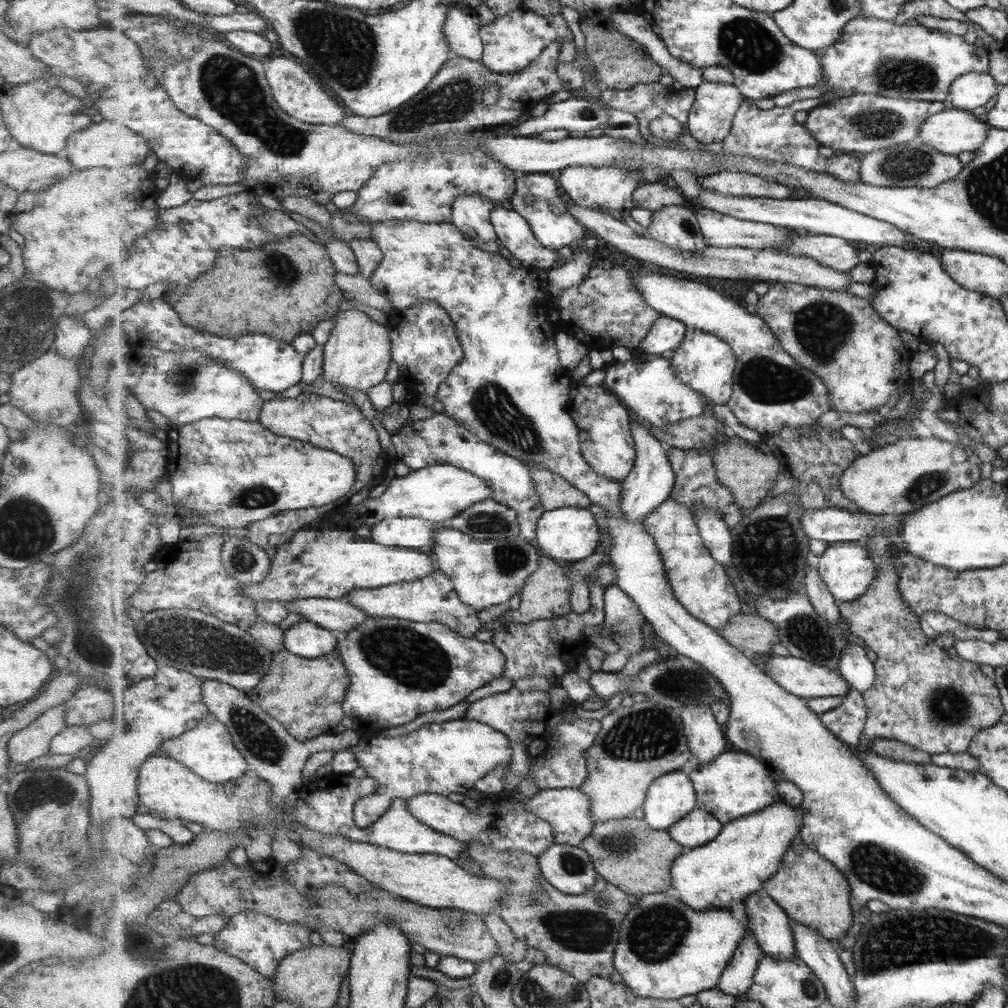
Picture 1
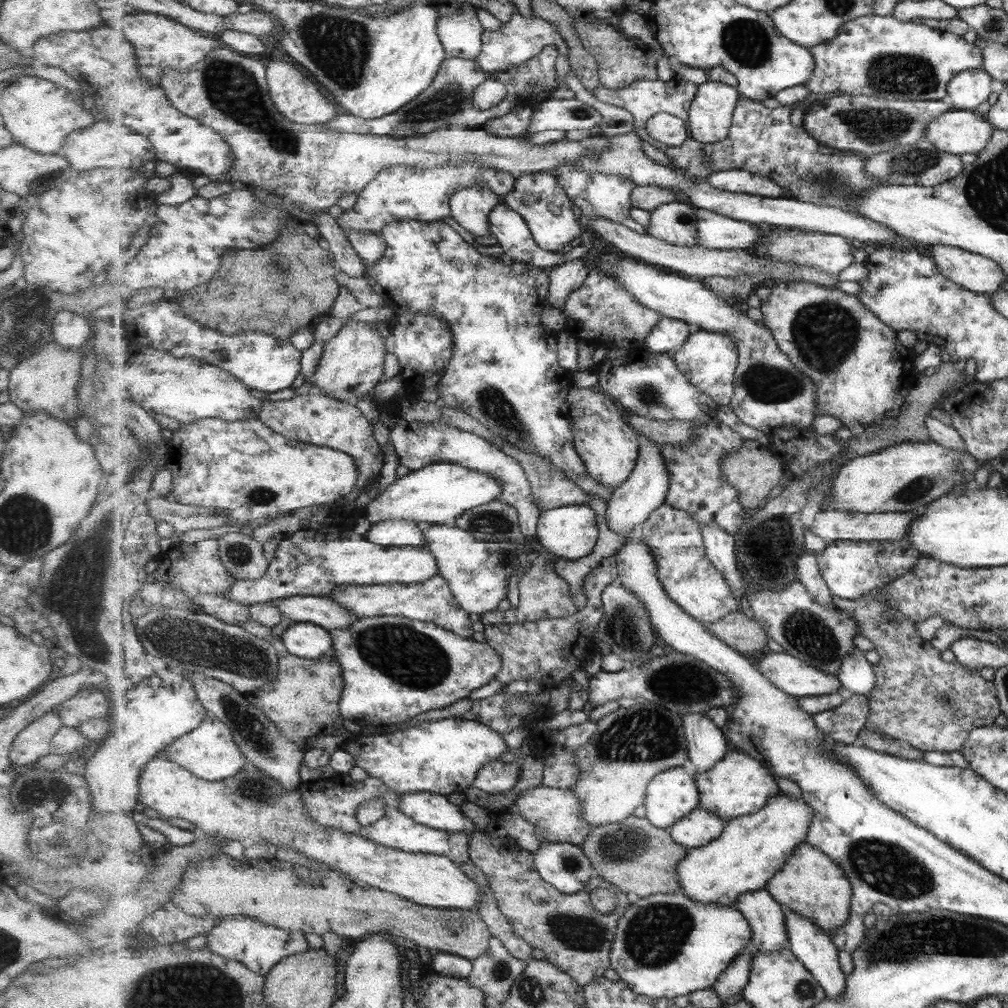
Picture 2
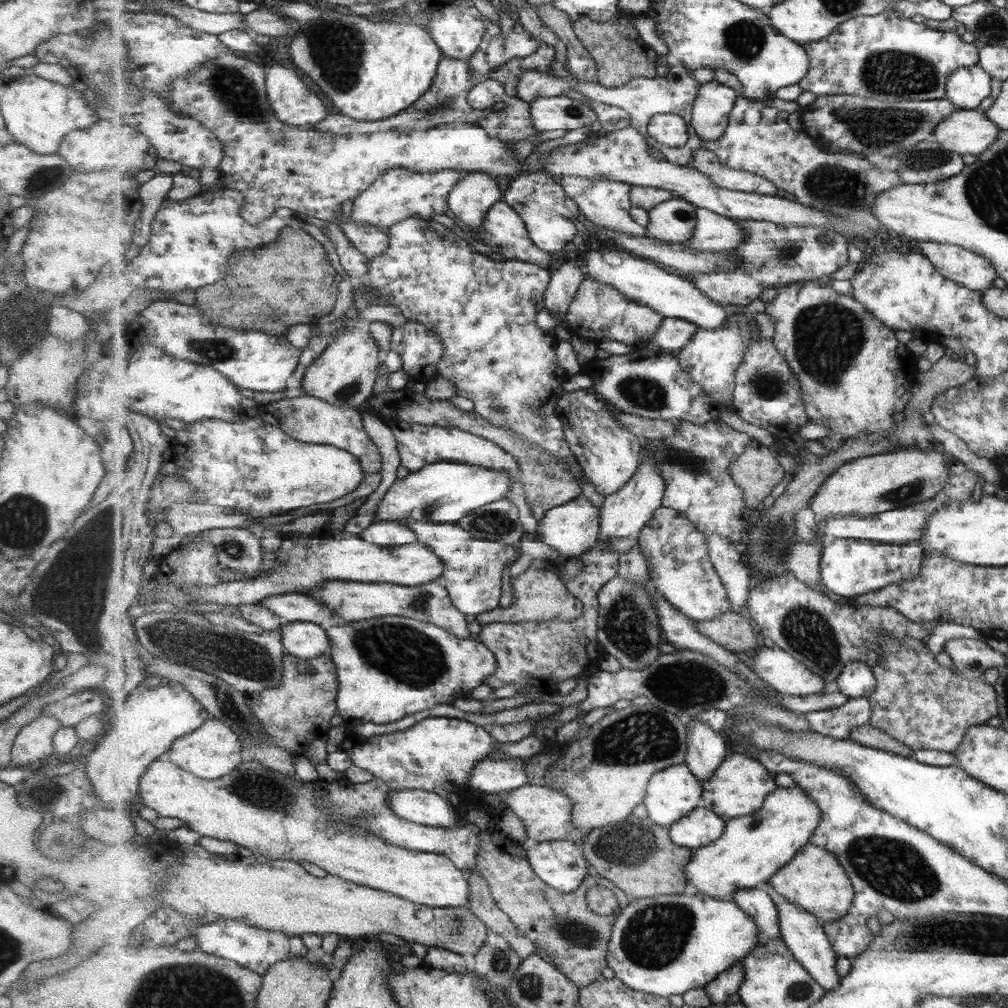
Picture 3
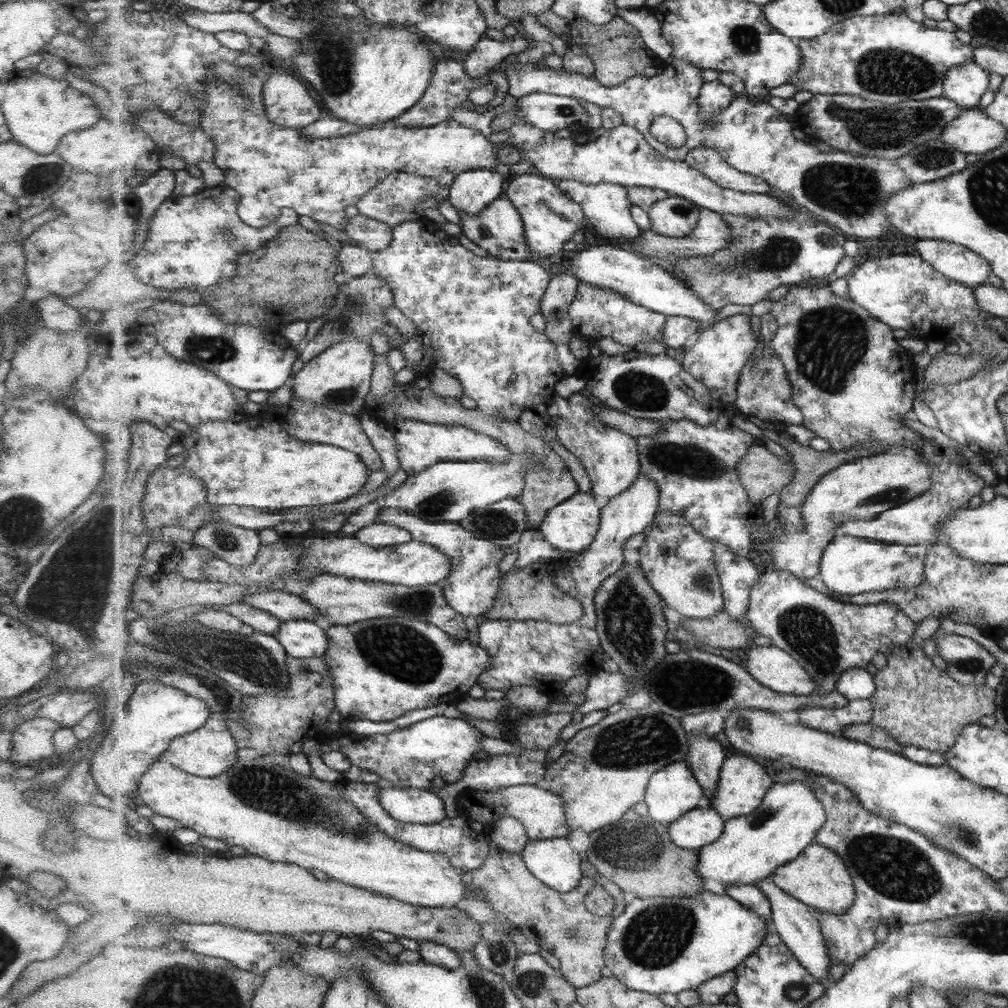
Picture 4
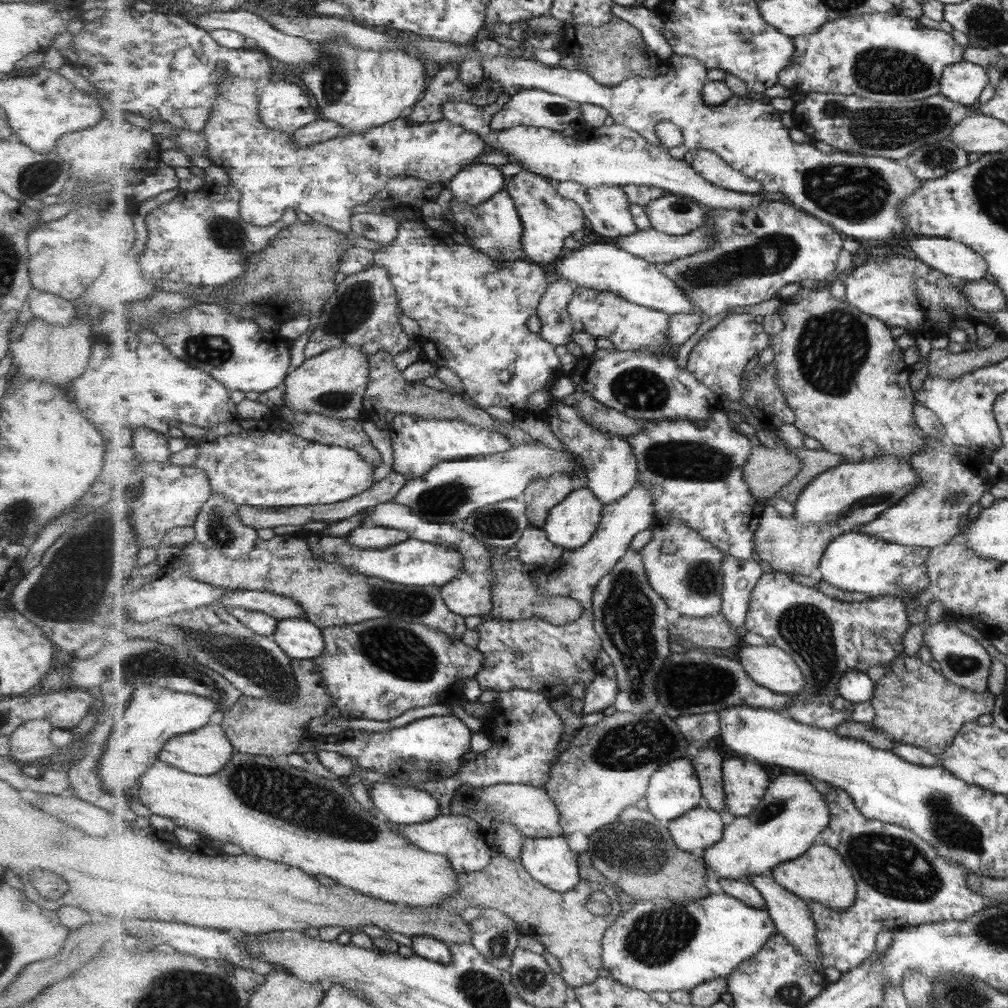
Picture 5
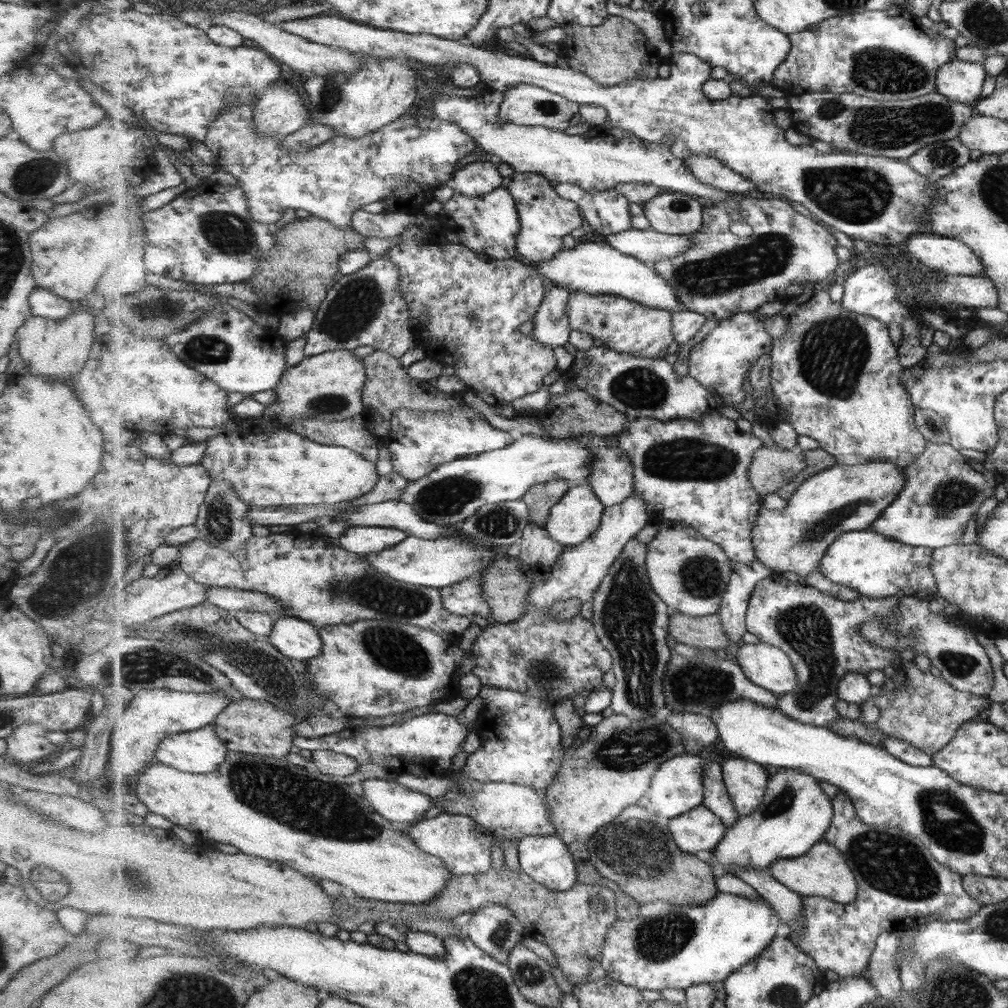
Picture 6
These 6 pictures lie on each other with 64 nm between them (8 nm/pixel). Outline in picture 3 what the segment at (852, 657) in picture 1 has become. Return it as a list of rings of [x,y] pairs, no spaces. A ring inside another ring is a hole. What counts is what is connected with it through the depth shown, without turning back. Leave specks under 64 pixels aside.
[[[851,661],[839,675],[835,688],[849,698],[868,697],[875,692],[877,677],[865,661]]]

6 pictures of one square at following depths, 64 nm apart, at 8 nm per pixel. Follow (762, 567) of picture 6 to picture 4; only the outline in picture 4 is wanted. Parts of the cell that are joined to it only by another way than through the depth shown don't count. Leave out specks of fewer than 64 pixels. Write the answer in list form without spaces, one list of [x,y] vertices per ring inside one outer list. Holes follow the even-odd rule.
[[[715,541],[714,544],[715,564],[722,579],[723,594],[726,599],[724,610],[733,617],[741,619],[745,612],[747,614],[751,589],[759,580],[762,570],[753,564],[753,560],[749,560],[751,556],[741,556],[721,541]]]

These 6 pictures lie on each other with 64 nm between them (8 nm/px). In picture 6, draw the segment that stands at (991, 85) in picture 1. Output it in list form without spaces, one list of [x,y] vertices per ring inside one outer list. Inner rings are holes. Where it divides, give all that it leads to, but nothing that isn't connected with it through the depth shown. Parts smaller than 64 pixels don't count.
[[[955,59],[939,69],[937,91],[955,102],[977,103],[987,76],[981,64]]]

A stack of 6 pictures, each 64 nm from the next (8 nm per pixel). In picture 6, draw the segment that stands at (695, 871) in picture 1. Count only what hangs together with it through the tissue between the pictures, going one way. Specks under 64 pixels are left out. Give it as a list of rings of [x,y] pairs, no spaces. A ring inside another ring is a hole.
[[[779,767],[778,772],[770,777],[770,785],[768,786],[763,805],[753,815],[741,815],[738,821],[734,822],[732,828],[726,829],[723,841],[711,850],[710,864],[723,867],[725,873],[733,873],[734,869],[737,868],[768,869],[783,858],[797,858],[809,853],[815,845],[824,841],[827,830],[830,830],[833,820],[834,803],[821,790],[819,778],[807,774],[805,770]]]

